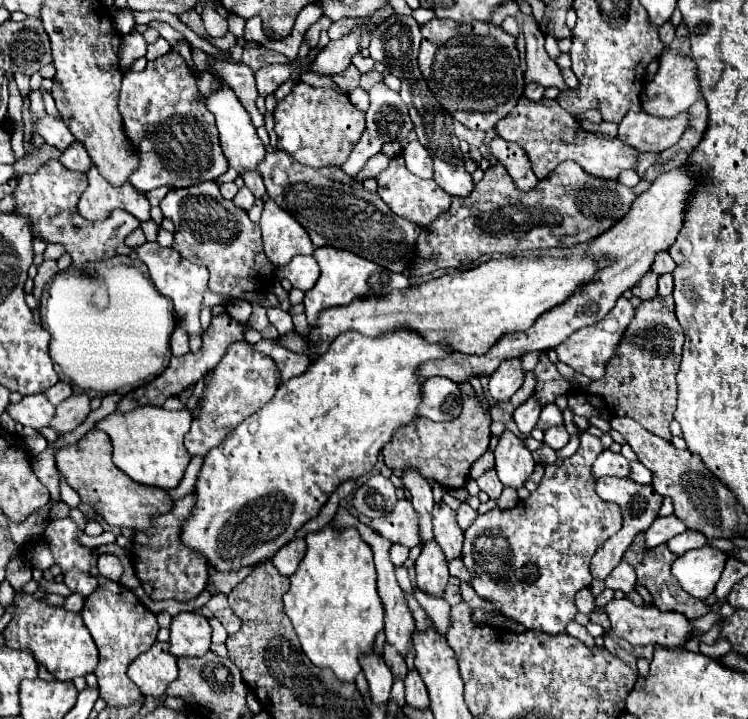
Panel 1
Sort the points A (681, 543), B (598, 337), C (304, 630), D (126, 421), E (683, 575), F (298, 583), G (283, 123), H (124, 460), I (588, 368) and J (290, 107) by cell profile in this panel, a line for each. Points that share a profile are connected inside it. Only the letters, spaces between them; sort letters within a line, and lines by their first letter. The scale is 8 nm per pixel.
A
B I
C F
D H
E
G J

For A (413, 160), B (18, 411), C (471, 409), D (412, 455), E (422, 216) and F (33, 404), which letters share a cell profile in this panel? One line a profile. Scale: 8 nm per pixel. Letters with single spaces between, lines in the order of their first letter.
A
B F
C D
E

